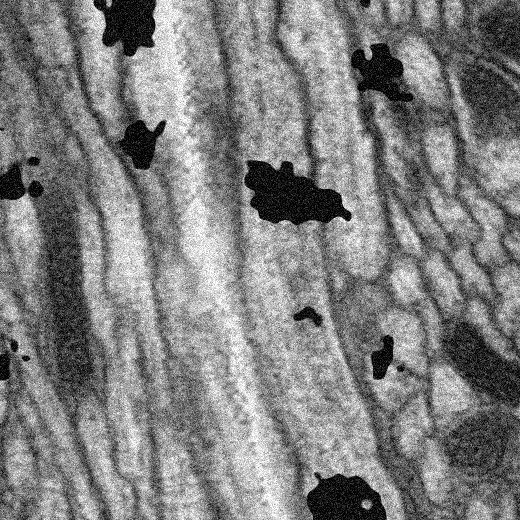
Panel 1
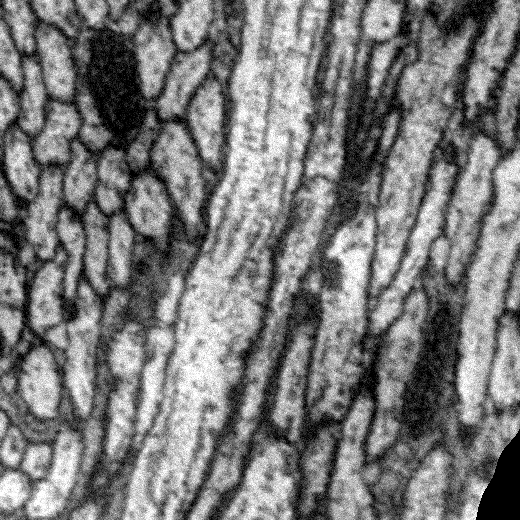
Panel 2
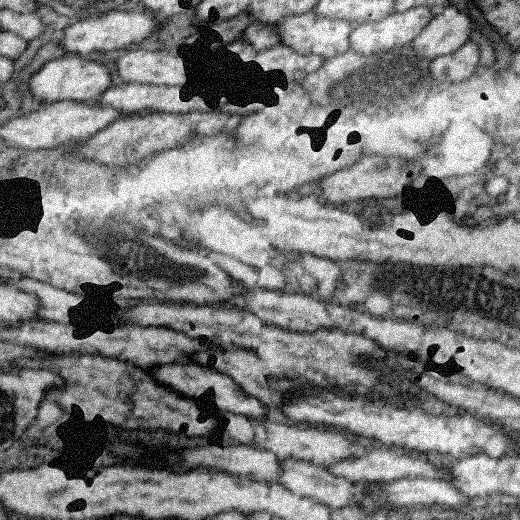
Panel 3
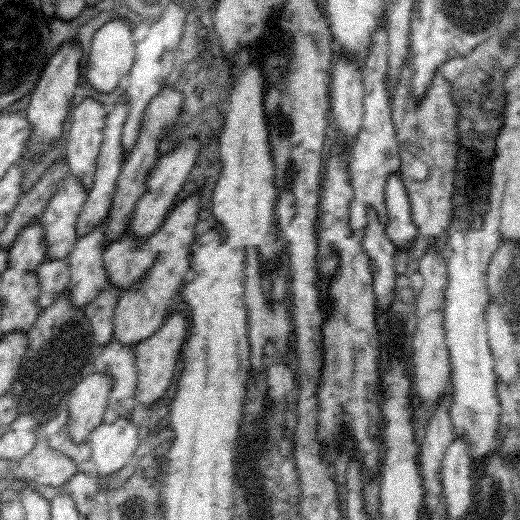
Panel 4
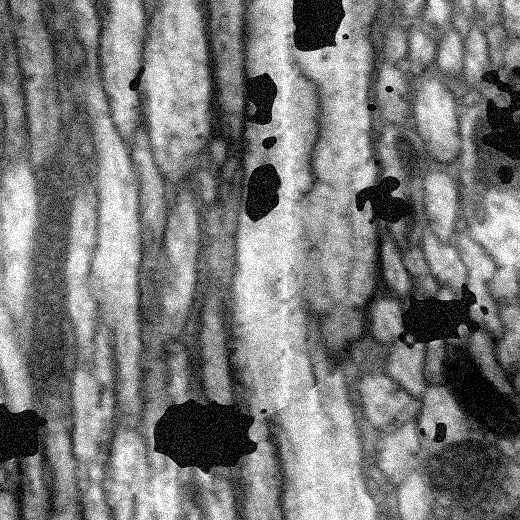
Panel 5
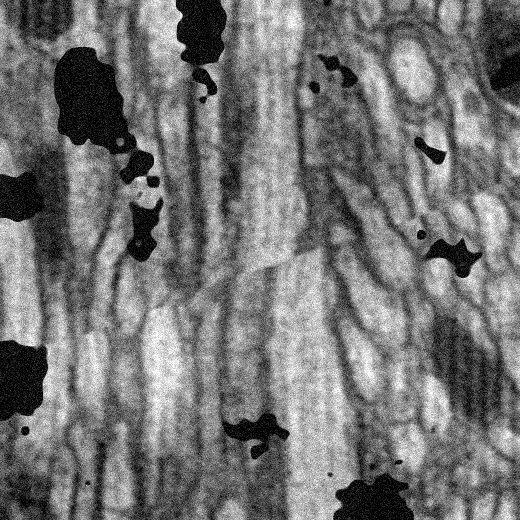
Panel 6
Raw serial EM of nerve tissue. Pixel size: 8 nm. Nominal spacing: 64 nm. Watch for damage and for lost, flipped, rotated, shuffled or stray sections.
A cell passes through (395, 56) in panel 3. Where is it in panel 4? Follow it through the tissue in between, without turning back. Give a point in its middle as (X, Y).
(60, 351)

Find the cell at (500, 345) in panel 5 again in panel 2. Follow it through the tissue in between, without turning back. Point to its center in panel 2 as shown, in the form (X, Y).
(52, 145)

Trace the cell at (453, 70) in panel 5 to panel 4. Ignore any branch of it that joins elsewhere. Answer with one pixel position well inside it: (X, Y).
(70, 1)

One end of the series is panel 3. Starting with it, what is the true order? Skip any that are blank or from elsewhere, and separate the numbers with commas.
3, 4, 6, 2, 1, 5

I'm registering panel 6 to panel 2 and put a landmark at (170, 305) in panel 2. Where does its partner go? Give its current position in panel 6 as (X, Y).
(316, 196)

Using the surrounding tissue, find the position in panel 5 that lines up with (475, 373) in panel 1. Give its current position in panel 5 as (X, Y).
(467, 399)

